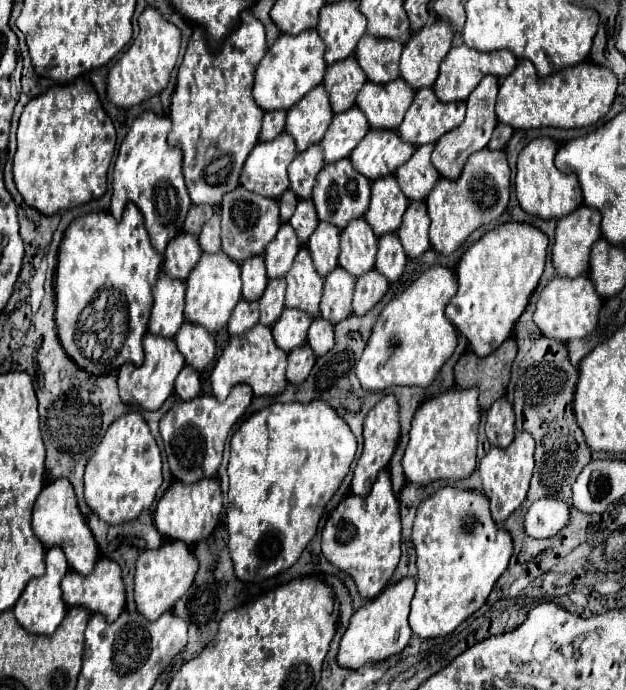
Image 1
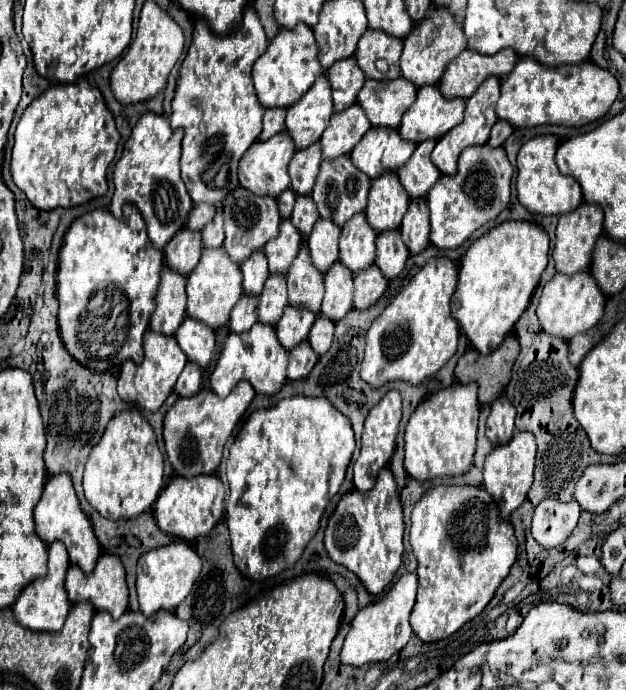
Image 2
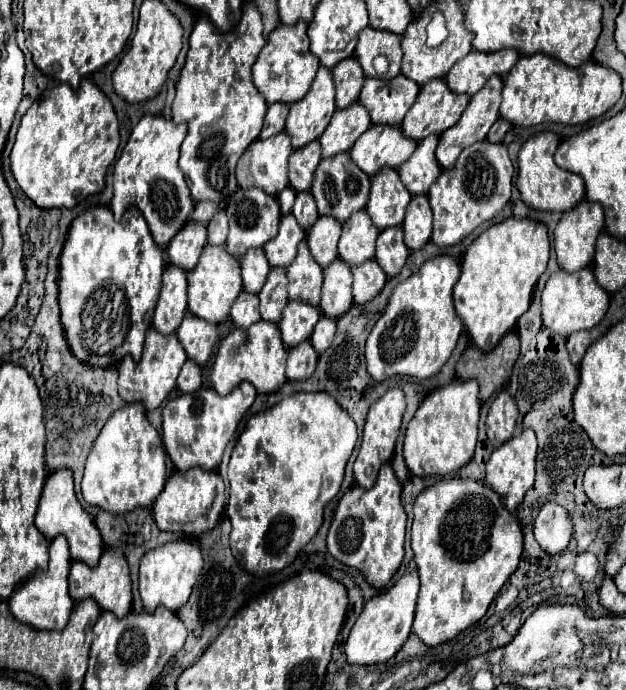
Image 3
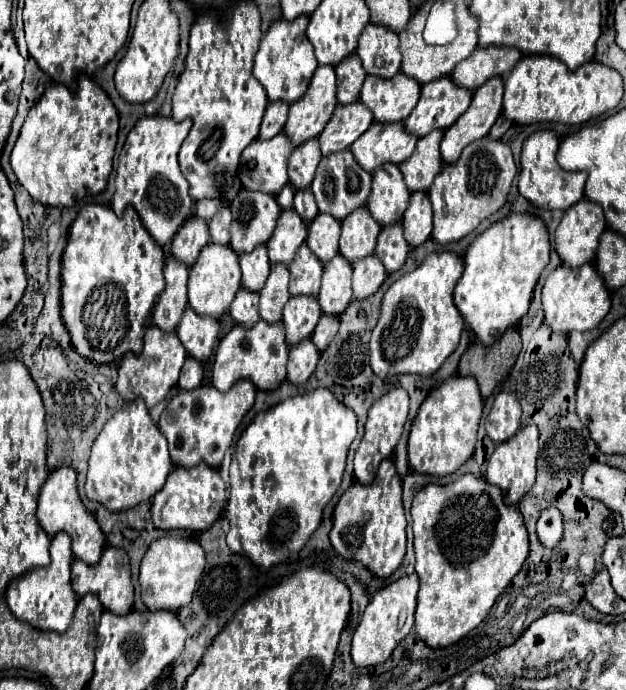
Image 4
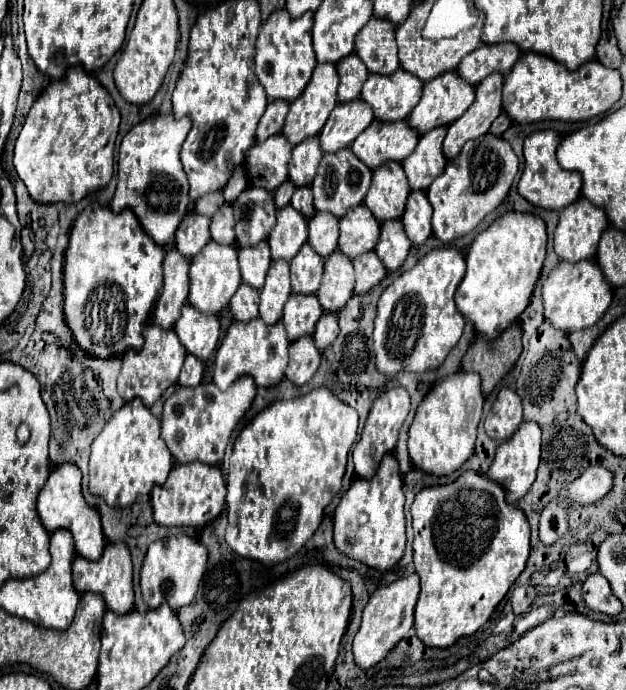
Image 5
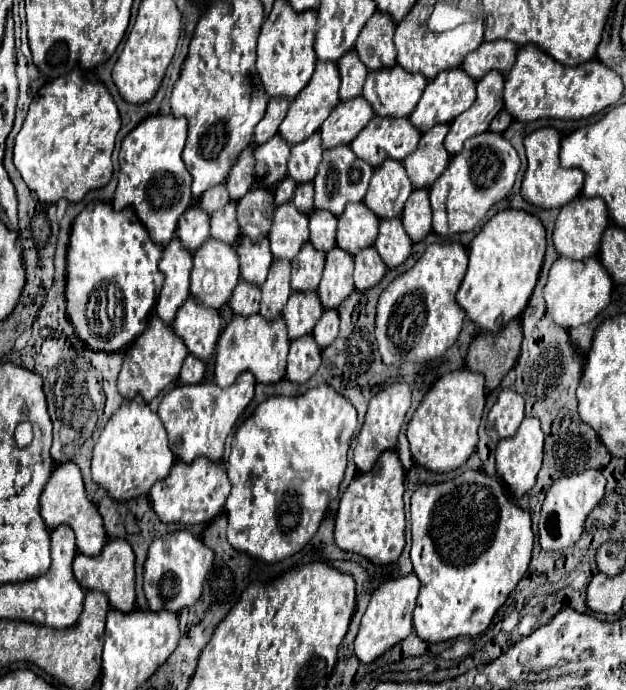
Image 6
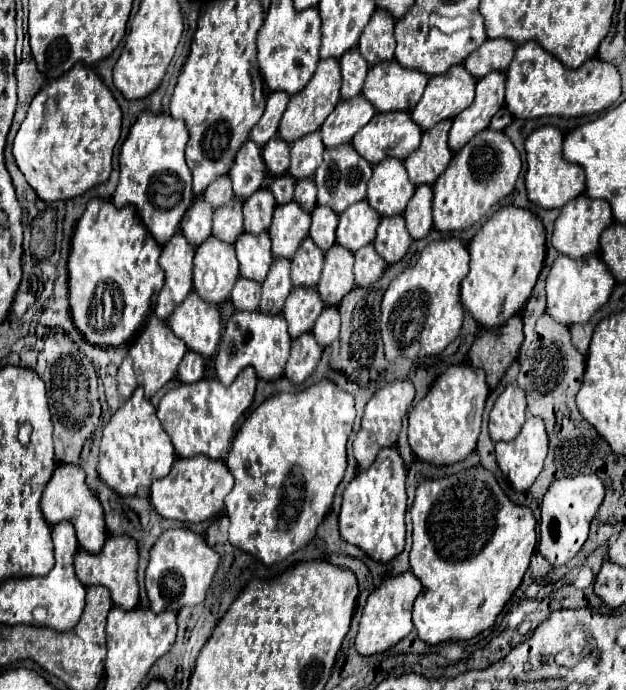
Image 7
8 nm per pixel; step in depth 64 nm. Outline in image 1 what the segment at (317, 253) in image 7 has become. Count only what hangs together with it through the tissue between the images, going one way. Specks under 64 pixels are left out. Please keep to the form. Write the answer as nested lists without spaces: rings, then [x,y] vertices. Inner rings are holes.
[[[302,246],[294,258],[292,268],[286,274],[286,306],[304,310],[316,318],[320,312],[318,306],[322,298],[322,282],[324,278],[314,270],[308,248]]]

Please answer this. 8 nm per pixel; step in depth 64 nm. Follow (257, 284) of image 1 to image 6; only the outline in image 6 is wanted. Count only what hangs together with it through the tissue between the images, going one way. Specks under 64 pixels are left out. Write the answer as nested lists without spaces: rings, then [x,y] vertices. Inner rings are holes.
[[[242,236],[236,244],[236,252],[240,256],[242,278],[246,282],[262,286],[262,282],[266,280],[266,274],[270,270],[270,264],[274,260],[268,238],[260,238],[254,242],[254,240],[248,240],[246,236]]]

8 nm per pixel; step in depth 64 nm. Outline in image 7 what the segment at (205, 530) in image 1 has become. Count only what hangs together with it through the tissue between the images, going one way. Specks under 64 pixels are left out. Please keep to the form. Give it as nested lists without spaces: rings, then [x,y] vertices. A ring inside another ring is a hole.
[[[208,456],[176,458],[170,474],[166,478],[158,478],[152,482],[150,502],[162,518],[196,524],[222,512],[224,498],[232,490],[232,486],[234,486],[234,480],[224,460],[212,460]]]

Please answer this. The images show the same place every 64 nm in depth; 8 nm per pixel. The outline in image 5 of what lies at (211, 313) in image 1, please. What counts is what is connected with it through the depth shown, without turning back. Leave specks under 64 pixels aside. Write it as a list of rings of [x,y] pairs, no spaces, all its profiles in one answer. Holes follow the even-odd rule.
[[[210,240],[190,262],[190,296],[188,302],[200,312],[218,314],[222,308],[228,306],[230,298],[234,296],[236,288],[242,284],[240,268],[238,268],[238,250],[234,246],[216,244]]]

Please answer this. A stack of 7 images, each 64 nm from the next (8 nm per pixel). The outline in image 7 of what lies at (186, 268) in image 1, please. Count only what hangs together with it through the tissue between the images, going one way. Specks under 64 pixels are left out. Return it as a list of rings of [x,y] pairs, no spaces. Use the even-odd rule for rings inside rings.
[[[198,196],[180,222],[180,232],[192,246],[200,246],[212,234],[212,216],[214,208],[206,204],[204,196]]]

